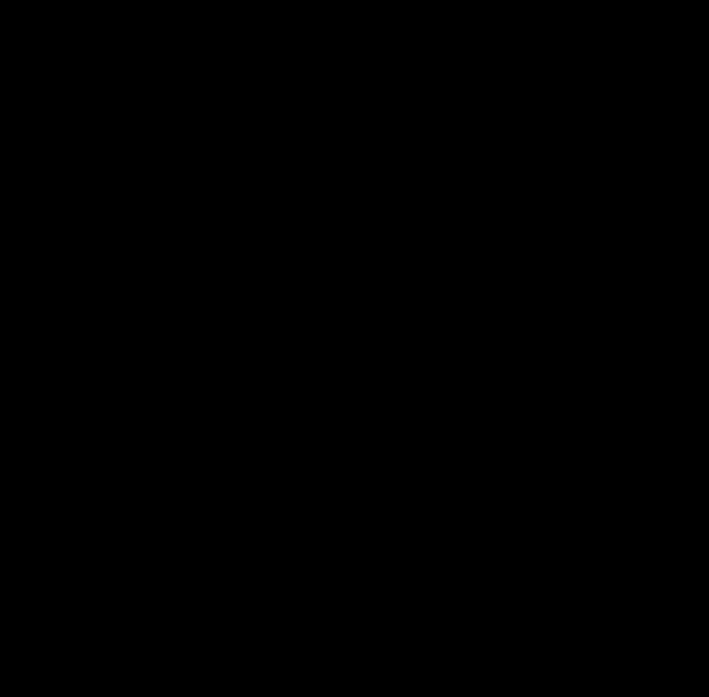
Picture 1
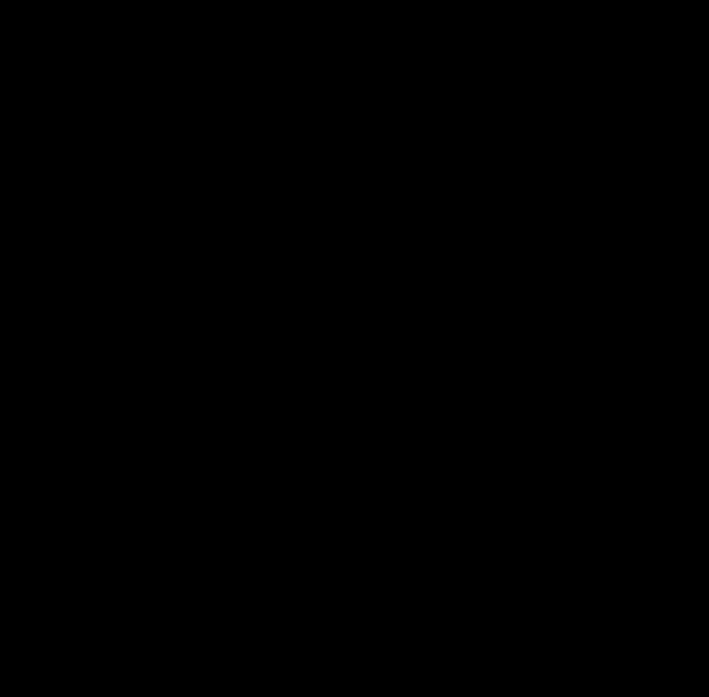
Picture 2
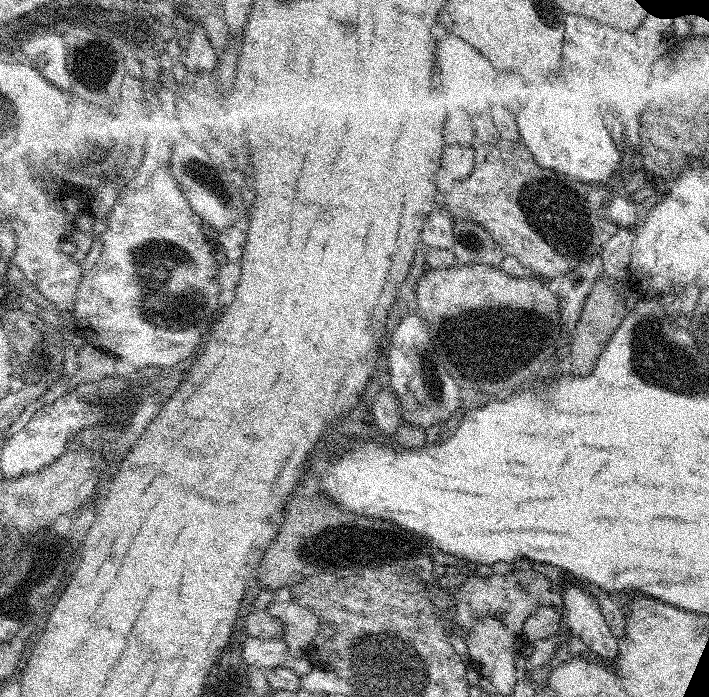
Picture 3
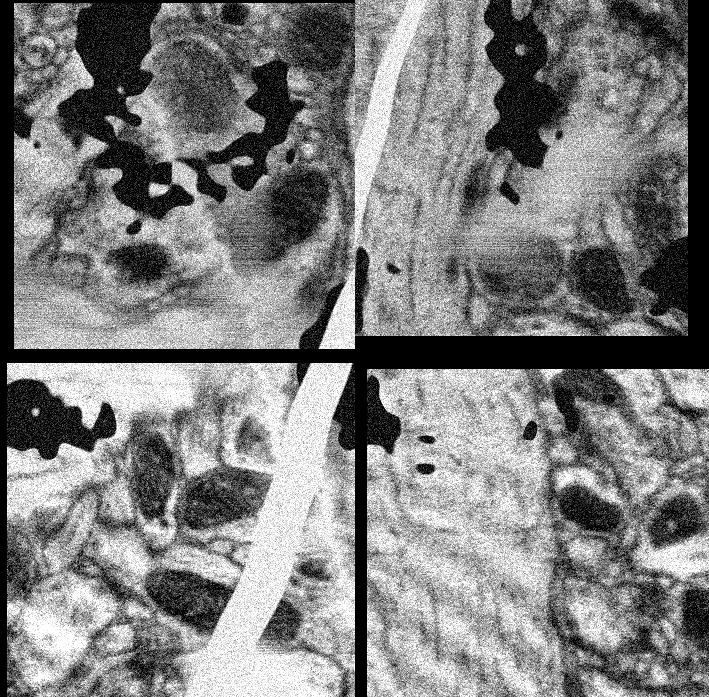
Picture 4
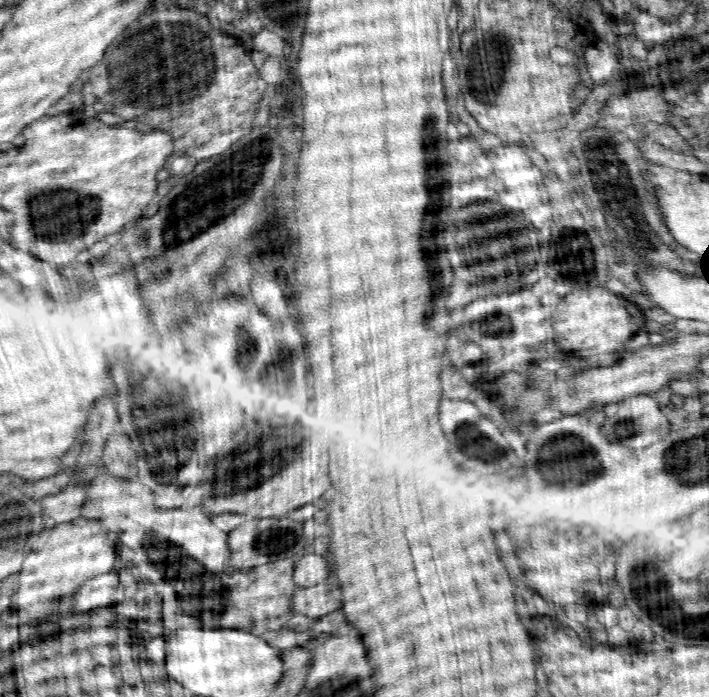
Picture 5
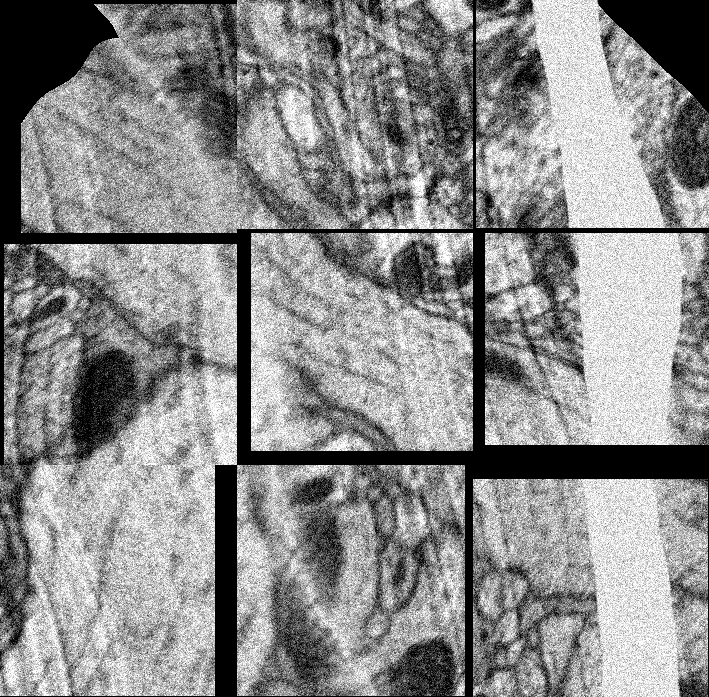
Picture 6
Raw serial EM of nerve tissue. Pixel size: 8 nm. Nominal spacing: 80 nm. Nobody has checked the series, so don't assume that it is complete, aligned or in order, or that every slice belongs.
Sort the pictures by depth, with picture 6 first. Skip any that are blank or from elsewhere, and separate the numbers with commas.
6, 3, 4, 5

